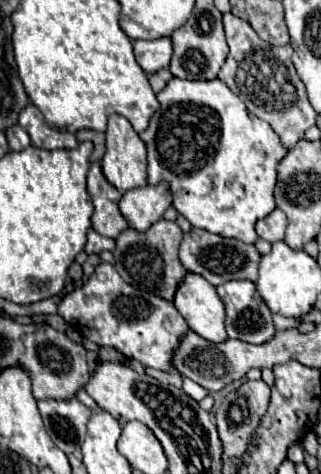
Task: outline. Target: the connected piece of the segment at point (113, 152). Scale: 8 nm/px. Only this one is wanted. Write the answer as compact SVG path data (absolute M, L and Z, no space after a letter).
M114 114L108 118L108 130L106 130L106 152L102 158L102 170L106 180L116 186L120 192L138 188L138 186L146 186L146 146L140 140L140 136L134 132L134 128L130 126L130 122L120 116Z

